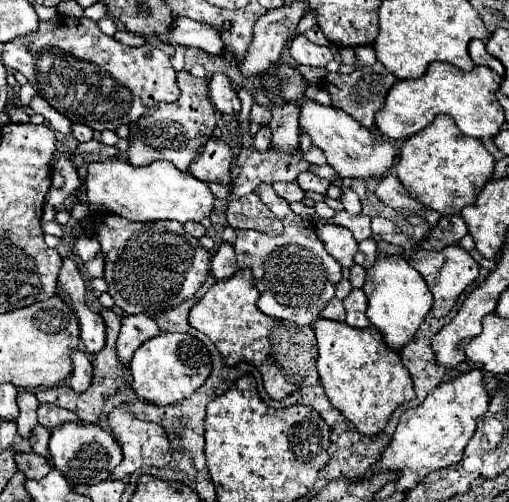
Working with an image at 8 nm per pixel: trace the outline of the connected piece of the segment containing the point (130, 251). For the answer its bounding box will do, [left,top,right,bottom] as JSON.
[72,213,210,315]

